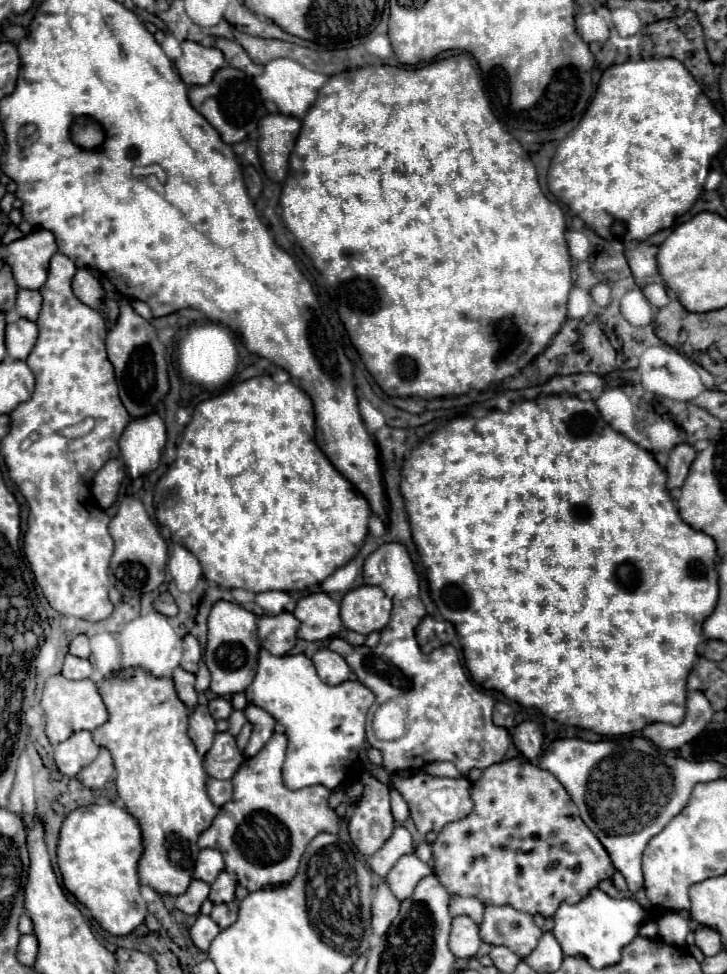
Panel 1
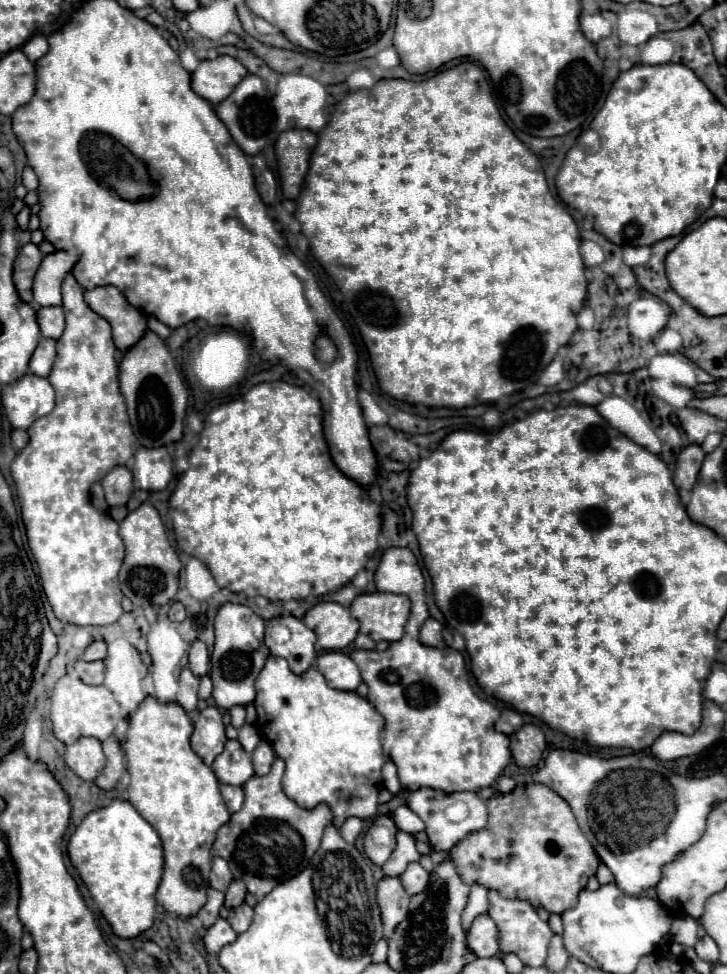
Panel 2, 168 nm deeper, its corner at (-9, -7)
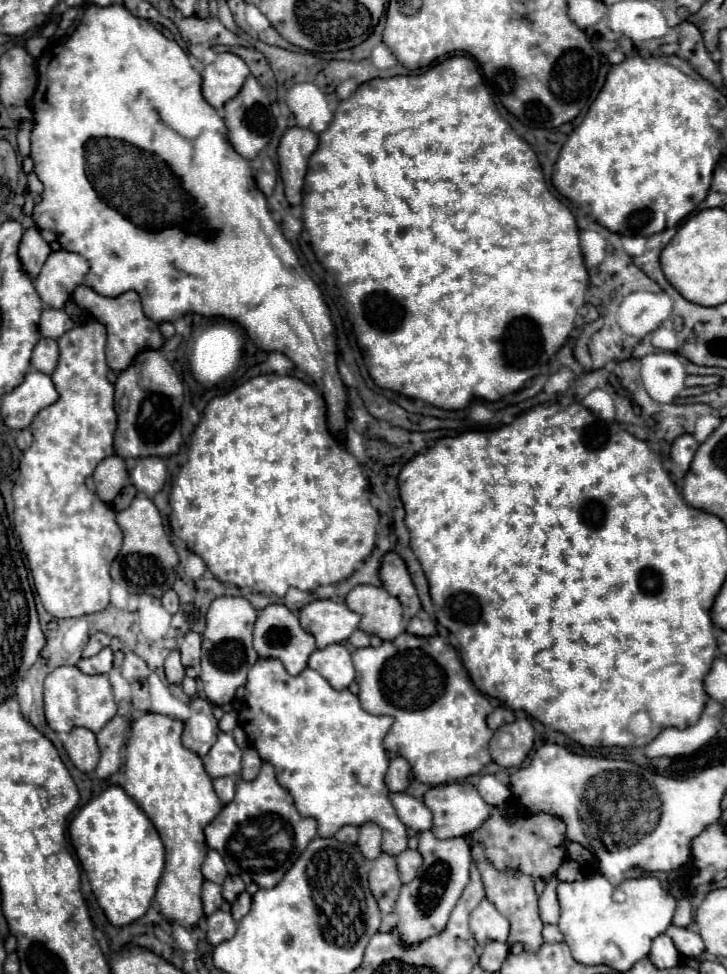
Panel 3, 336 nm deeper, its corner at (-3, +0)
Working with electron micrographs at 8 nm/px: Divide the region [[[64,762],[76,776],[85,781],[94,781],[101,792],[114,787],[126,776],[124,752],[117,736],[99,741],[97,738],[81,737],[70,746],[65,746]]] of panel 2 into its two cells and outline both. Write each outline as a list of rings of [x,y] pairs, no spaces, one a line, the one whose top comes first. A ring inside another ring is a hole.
[[[112,735],[108,740],[102,741],[102,749],[106,756],[106,766],[97,775],[94,783],[101,792],[105,793],[105,790],[109,790],[111,793],[116,784],[126,776],[126,761],[117,736]]]
[[[81,737],[70,746],[65,746],[64,762],[76,776],[85,781],[95,781],[106,766],[102,741],[92,737]]]

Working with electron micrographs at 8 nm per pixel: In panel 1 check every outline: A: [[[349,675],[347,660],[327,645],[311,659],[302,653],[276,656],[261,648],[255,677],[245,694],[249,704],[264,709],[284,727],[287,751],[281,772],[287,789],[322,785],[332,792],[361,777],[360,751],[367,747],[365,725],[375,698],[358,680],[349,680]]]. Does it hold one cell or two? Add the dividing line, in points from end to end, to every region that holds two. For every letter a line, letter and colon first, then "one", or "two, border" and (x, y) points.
A: two, border (311, 659), (316, 673), (328, 684), (337, 684), (348, 680)

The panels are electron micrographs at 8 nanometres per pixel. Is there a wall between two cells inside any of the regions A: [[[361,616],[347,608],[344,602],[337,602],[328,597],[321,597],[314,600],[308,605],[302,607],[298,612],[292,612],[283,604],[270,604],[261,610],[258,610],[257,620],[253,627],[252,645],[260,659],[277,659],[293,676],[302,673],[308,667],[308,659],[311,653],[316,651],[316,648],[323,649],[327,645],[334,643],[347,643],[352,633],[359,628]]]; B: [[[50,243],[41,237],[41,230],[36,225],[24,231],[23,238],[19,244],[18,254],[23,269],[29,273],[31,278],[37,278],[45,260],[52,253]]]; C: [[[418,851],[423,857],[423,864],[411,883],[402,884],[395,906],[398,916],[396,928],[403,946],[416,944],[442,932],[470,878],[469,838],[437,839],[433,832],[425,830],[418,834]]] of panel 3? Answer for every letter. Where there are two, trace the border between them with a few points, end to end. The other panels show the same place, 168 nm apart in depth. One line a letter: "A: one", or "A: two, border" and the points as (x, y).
A: two, border (297, 612), (299, 624), (314, 639), (316, 647)
B: one
C: one

